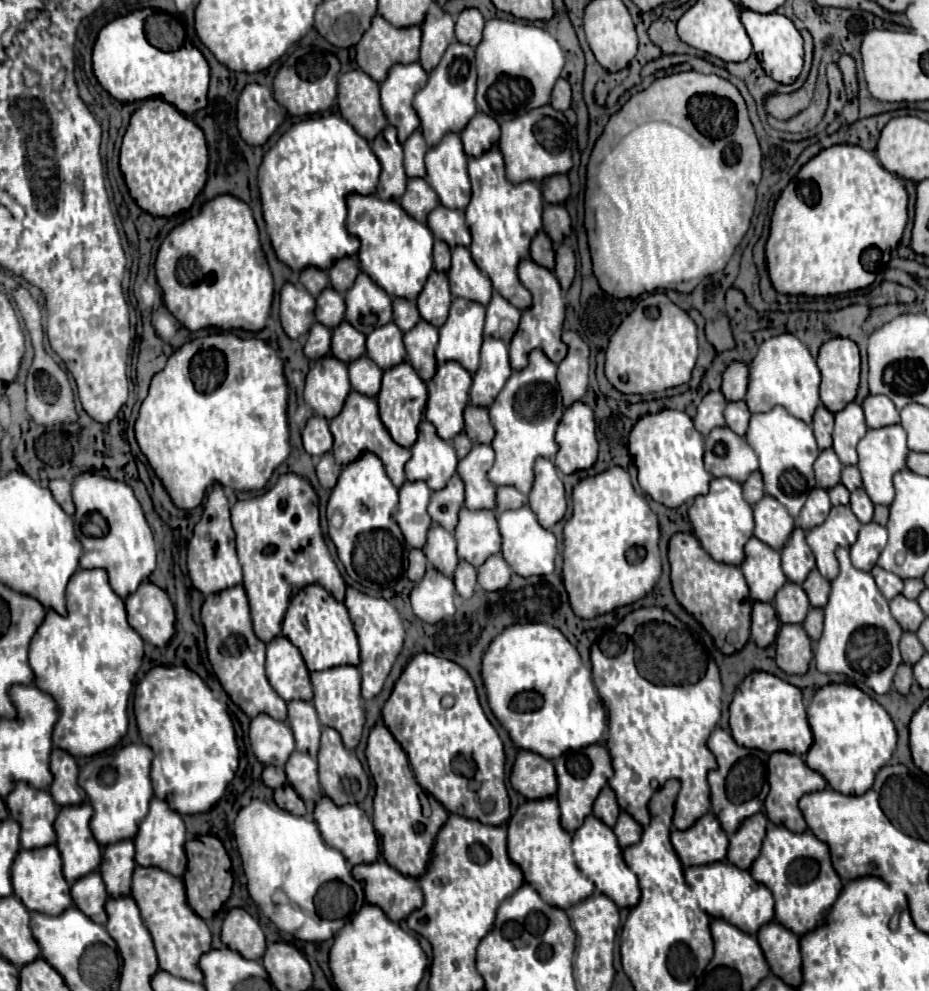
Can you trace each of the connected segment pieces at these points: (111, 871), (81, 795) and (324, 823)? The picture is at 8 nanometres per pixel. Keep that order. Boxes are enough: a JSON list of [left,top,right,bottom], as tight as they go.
[[100,840,134,898],[50,748,86,806],[314,796,382,866]]

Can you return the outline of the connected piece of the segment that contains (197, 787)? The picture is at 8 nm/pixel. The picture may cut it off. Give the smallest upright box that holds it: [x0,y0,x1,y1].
[134,666,238,814]

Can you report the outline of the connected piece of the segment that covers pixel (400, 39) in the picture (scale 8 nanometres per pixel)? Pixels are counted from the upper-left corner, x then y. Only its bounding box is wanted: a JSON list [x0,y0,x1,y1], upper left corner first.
[356,16,420,82]

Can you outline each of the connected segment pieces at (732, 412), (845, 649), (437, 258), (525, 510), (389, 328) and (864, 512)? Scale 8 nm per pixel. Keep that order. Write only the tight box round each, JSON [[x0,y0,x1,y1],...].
[[724,400,752,436],[814,548,902,694],[434,240,450,272],[498,506,556,578],[366,322,406,370],[850,488,874,524]]

